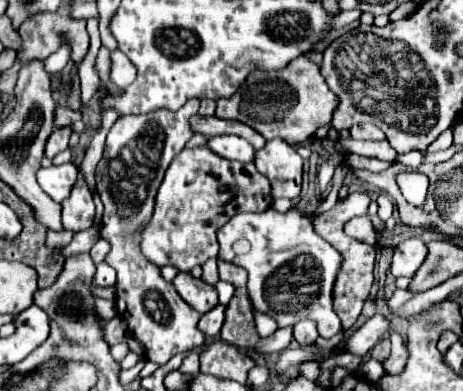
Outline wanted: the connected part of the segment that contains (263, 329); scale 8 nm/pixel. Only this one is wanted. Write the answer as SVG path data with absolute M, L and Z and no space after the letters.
M253 309L253 315L255 315L255 325L257 325L257 333L261 337L267 337L267 335L273 335L277 331L277 323L275 319L271 319L269 315Z

